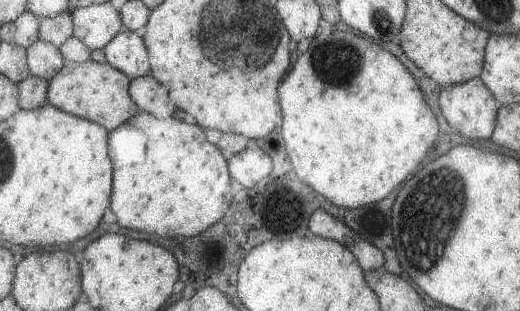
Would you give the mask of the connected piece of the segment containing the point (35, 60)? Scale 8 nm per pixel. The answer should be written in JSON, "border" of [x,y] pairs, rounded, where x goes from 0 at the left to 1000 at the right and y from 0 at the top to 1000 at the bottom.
{"border":[[[73,125],[52,154],[60,238],[98,260],[127,212],[127,190],[115,151]]]}

